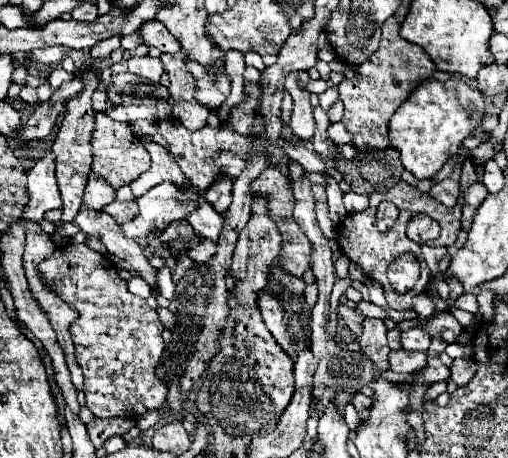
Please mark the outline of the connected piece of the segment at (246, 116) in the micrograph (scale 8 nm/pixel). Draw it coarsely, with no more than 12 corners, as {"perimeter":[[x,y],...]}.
{"perimeter":[[245,83],[247,101],[225,125],[247,139],[265,129],[255,115],[259,85]]}

